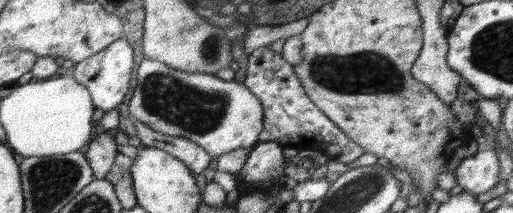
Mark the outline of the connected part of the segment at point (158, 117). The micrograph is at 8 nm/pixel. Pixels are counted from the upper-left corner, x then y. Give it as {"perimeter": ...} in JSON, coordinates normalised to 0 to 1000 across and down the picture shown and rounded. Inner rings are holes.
{"perimeter":[[[283,263],[267,329],[267,404],[251,488],[251,535],[261,563],[283,573],[310,629],[349,638],[388,676],[388,690],[413,737],[497,676],[503,667],[515,577],[509,469],[458,371],[439,380],[411,347],[388,347],[388,338],[368,347],[308,286],[288,282]]]}

